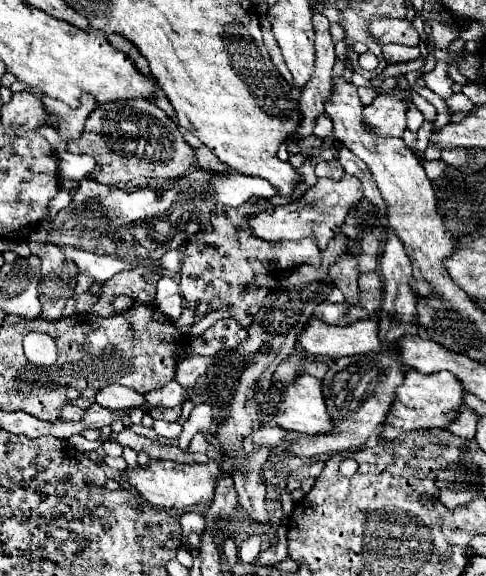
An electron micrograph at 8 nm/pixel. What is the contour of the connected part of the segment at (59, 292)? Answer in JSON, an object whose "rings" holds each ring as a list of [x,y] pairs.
{"rings":[[[29,238],[29,248],[41,260],[41,280],[39,280],[39,300],[43,304],[45,320],[61,318],[61,310],[65,302],[73,296],[77,282],[77,266],[69,260],[59,244],[51,238],[39,240]]]}

